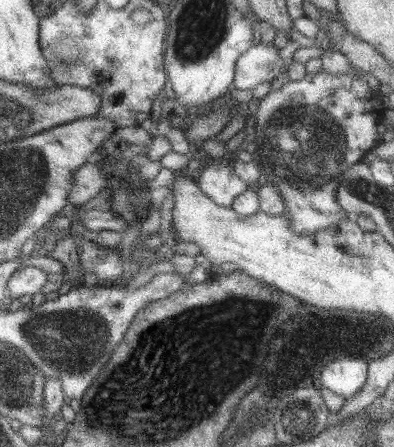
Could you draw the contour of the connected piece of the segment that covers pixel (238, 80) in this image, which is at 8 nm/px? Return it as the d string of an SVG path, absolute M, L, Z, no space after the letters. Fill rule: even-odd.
M272 42L251 45L237 58L232 84L239 90L250 90L262 82L272 82L283 73L283 64Z

